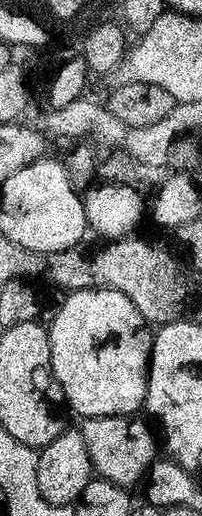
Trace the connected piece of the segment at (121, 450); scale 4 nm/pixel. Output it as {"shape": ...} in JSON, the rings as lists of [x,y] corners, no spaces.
{"shape":[[[131,414],[94,416],[79,423],[78,429],[82,432],[82,440],[86,440],[86,452],[90,452],[93,471],[99,477],[119,486],[132,488],[135,482],[137,485],[148,473],[149,466],[158,457],[158,438],[153,427],[141,418]]]}

